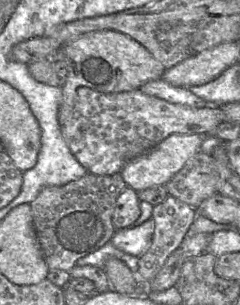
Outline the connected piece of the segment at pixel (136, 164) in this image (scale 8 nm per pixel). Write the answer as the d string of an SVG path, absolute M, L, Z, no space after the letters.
M172 134L150 151L128 162L120 171L127 187L136 192L154 186L165 186L178 173L186 162L201 151L204 136L195 134Z

